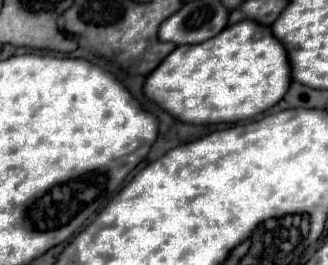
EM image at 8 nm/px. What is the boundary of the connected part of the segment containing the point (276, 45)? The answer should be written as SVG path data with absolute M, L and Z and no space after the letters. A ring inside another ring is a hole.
M238 22L224 28L210 42L196 46L178 46L170 56L166 56L156 70L152 70L144 82L144 96L158 104L164 112L174 116L184 124L222 124L254 118L264 110L272 108L290 86L290 66L284 46L272 36L270 26L260 26L258 22Z

